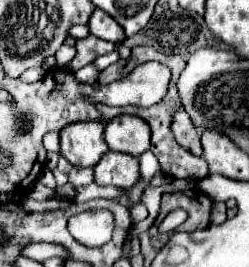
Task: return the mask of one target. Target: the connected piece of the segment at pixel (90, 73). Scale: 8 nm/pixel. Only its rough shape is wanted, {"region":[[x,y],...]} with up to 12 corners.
{"region":[[92,64],[74,72],[80,82],[98,80],[98,70]]}

